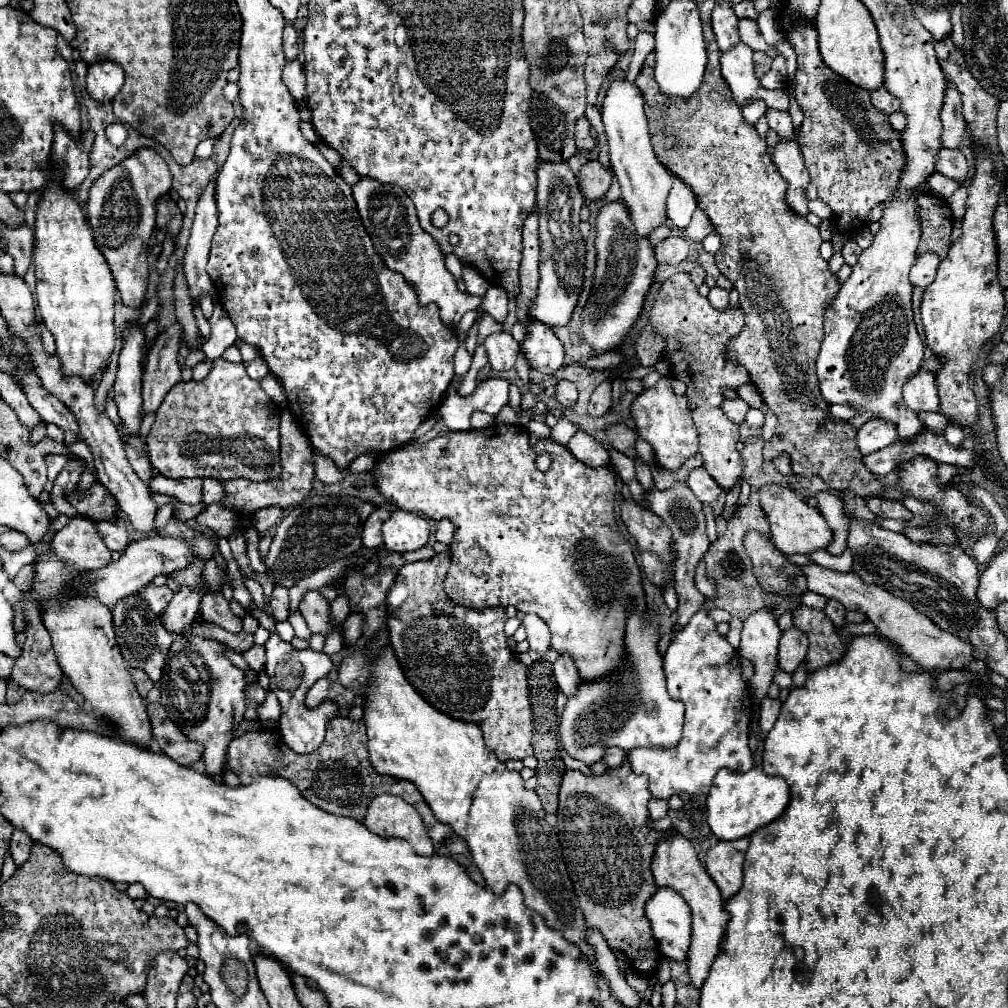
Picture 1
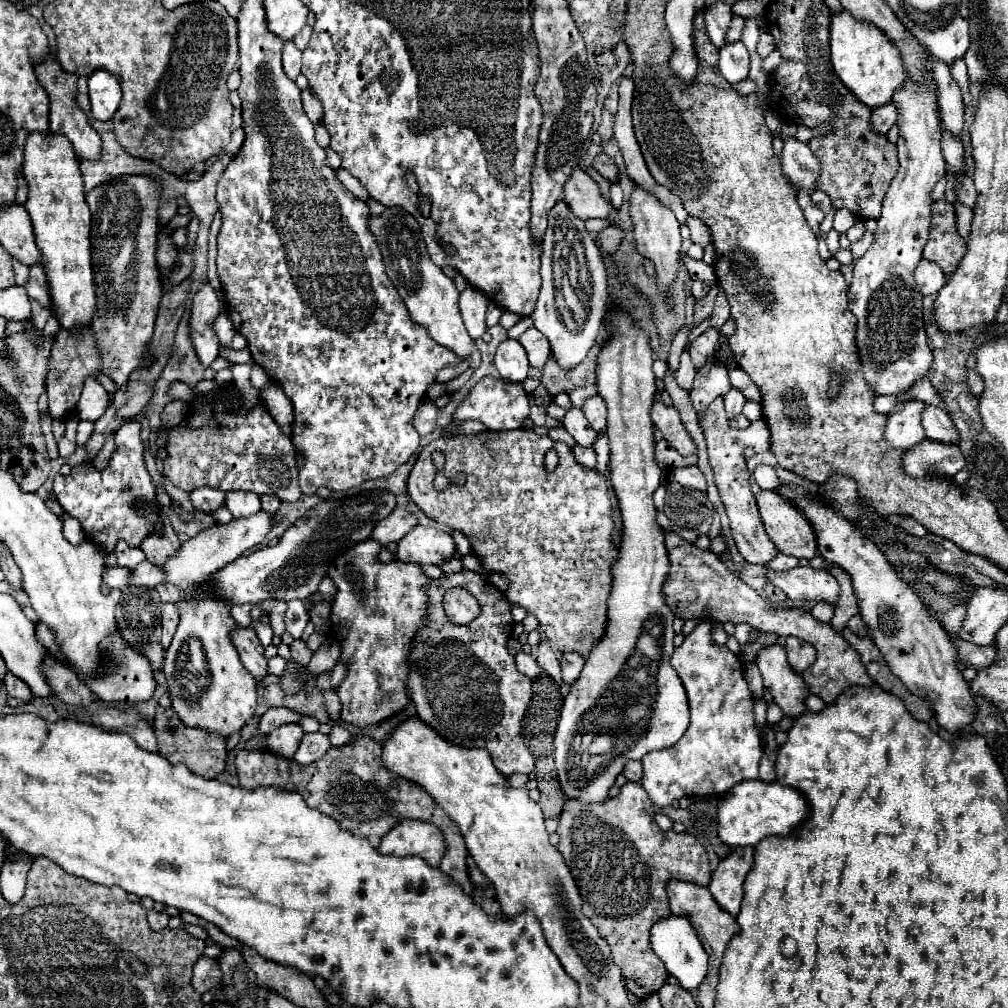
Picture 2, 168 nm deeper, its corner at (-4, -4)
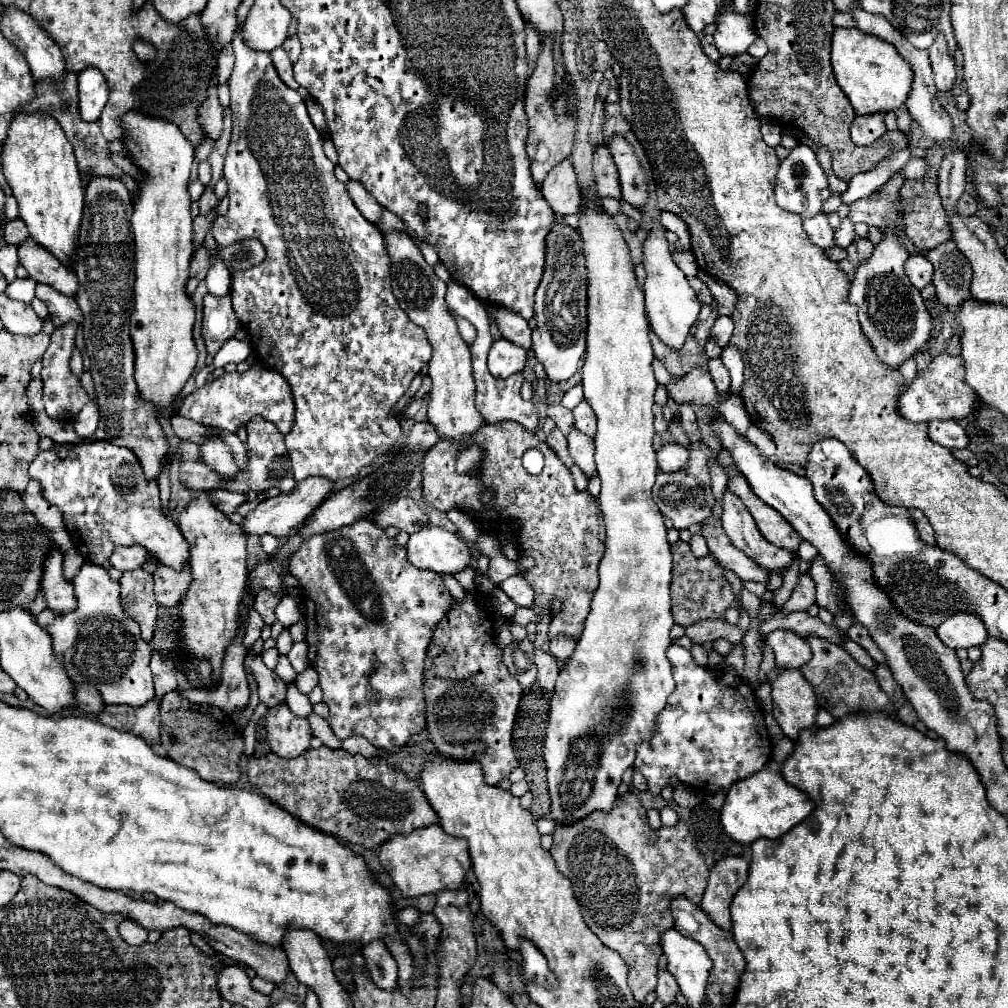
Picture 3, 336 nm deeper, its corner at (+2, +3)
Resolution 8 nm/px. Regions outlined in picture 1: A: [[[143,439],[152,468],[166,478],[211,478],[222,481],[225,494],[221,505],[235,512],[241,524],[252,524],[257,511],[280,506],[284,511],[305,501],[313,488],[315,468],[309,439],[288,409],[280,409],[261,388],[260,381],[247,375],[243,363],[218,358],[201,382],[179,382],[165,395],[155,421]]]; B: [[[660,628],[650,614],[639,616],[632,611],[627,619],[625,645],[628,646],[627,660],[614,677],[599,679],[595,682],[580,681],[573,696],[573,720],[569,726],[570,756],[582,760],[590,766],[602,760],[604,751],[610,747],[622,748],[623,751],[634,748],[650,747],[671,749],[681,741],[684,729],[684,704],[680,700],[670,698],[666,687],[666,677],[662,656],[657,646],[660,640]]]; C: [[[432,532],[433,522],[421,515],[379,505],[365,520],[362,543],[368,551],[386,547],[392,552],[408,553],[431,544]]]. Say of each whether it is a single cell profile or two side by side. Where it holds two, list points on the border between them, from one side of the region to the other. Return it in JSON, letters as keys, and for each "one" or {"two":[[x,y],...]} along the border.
{"A":{"two":[[282,409],[279,418],[280,474],[275,479],[263,481],[241,477],[222,481]]},"B":"one","C":{"two":[[390,509],[381,525],[384,546]]}}

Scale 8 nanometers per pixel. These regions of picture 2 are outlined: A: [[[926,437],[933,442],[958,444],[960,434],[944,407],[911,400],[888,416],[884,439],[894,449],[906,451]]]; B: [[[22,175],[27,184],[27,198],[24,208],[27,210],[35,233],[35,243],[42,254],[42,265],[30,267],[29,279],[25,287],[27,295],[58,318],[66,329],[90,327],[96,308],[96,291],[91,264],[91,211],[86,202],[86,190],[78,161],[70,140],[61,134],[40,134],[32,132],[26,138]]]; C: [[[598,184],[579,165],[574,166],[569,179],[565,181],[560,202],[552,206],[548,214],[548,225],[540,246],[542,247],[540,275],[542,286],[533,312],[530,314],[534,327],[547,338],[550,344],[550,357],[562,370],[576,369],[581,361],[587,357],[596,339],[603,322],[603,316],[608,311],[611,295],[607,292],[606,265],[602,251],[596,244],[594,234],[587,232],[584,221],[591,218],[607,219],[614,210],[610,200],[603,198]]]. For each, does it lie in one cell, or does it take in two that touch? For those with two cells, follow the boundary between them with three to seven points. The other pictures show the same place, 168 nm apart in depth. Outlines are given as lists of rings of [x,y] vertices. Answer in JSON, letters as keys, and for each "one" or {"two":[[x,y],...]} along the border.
{"A":{"two":[[926,404],[920,416],[924,436]]},"B":{"two":[[41,266],[45,272],[49,298],[54,312]]},"C":{"two":[[560,201],[572,211],[583,221]]}}

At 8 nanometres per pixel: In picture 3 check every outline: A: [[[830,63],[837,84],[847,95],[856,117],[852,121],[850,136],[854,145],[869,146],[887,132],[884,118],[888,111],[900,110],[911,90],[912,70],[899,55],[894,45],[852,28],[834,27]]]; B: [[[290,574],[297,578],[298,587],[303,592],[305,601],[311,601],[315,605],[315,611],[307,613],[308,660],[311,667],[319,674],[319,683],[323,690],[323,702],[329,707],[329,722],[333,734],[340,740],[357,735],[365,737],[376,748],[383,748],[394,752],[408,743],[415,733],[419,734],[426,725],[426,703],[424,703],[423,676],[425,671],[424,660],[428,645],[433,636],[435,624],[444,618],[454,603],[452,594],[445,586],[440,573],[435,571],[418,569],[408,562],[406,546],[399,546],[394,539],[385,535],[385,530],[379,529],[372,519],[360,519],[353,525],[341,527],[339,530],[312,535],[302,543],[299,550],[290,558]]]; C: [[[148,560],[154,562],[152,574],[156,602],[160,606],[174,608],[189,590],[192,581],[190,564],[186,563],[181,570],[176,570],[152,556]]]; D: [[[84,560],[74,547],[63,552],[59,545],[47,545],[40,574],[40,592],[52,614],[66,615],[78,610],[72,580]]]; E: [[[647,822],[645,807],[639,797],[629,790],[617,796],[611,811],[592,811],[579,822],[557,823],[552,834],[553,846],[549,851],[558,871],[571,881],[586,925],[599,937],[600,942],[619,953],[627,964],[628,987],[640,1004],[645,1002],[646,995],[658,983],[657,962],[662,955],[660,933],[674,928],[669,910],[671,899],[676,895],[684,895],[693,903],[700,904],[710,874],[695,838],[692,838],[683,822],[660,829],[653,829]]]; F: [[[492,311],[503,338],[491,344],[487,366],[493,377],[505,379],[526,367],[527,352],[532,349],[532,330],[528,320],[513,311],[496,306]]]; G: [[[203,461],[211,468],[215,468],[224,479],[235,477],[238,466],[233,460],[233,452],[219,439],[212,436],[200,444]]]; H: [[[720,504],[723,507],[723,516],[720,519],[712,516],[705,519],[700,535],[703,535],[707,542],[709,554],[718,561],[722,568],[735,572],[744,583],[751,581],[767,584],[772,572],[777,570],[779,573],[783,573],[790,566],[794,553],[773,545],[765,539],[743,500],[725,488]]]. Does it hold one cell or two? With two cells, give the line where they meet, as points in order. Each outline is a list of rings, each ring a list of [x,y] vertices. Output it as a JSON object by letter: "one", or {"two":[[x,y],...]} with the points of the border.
{"A":{"two":[[883,114],[881,112],[871,112],[856,115]]},"B":"one","C":"one","D":{"two":[[64,552],[62,562],[63,573],[66,578],[71,580]]},"E":"one","F":{"two":[[503,338],[510,340],[527,351]]},"G":"one","H":{"two":[[720,519],[722,529],[730,542],[760,566],[767,568],[771,572]]}}

